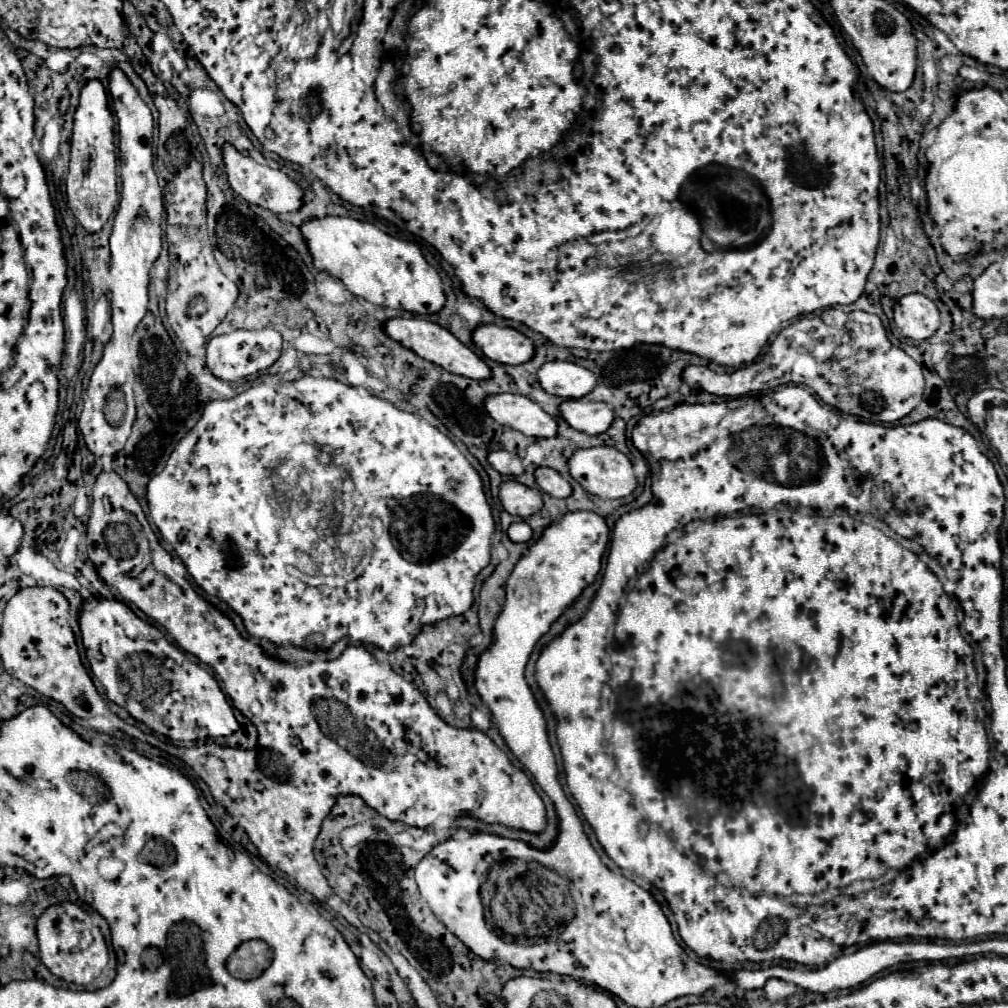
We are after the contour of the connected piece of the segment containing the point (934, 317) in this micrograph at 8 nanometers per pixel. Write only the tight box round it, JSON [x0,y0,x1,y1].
[893,293,941,341]

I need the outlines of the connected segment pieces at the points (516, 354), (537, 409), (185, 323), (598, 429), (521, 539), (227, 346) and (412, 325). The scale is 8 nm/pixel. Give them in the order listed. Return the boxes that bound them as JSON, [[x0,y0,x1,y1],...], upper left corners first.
[[473,323,533,365],[485,393,557,439],[167,253,239,355],[559,399,613,435],[507,521,531,543],[207,329,281,381],[385,317,489,379]]

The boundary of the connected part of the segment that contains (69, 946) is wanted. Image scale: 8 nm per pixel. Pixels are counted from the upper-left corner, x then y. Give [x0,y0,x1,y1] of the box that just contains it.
[37,903,107,985]

